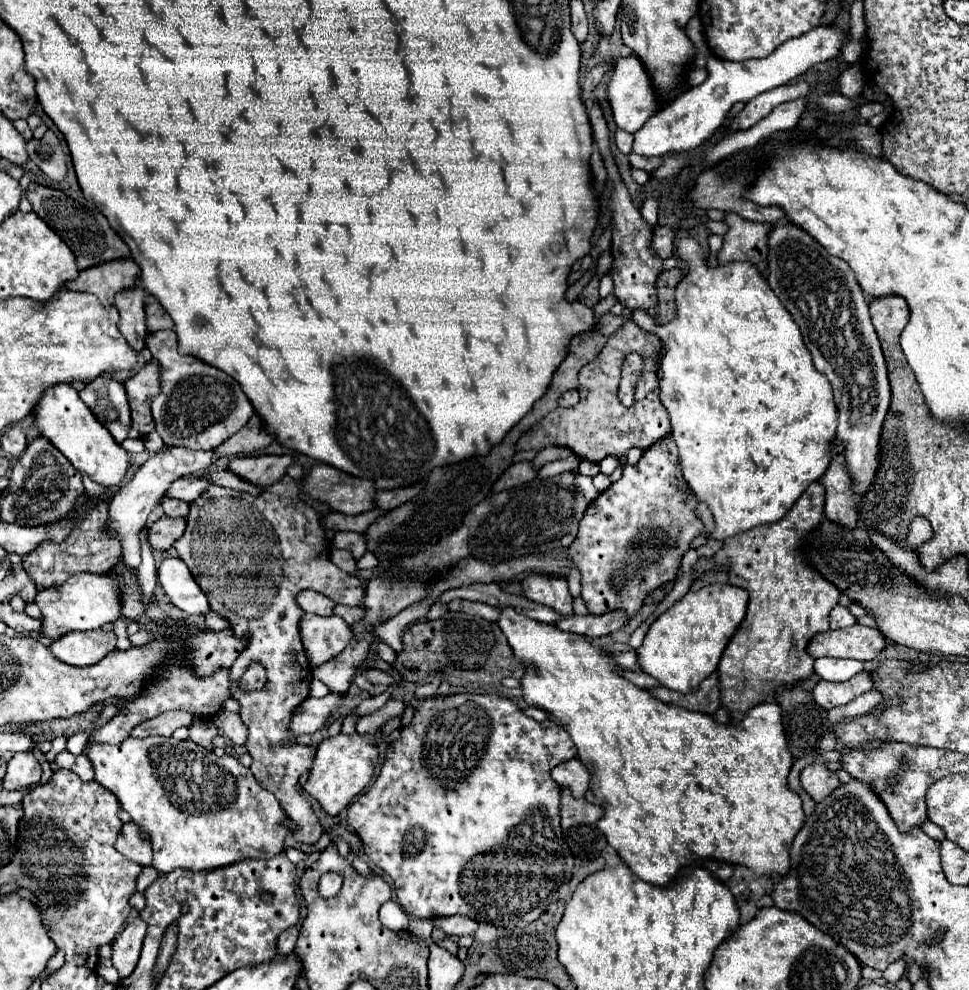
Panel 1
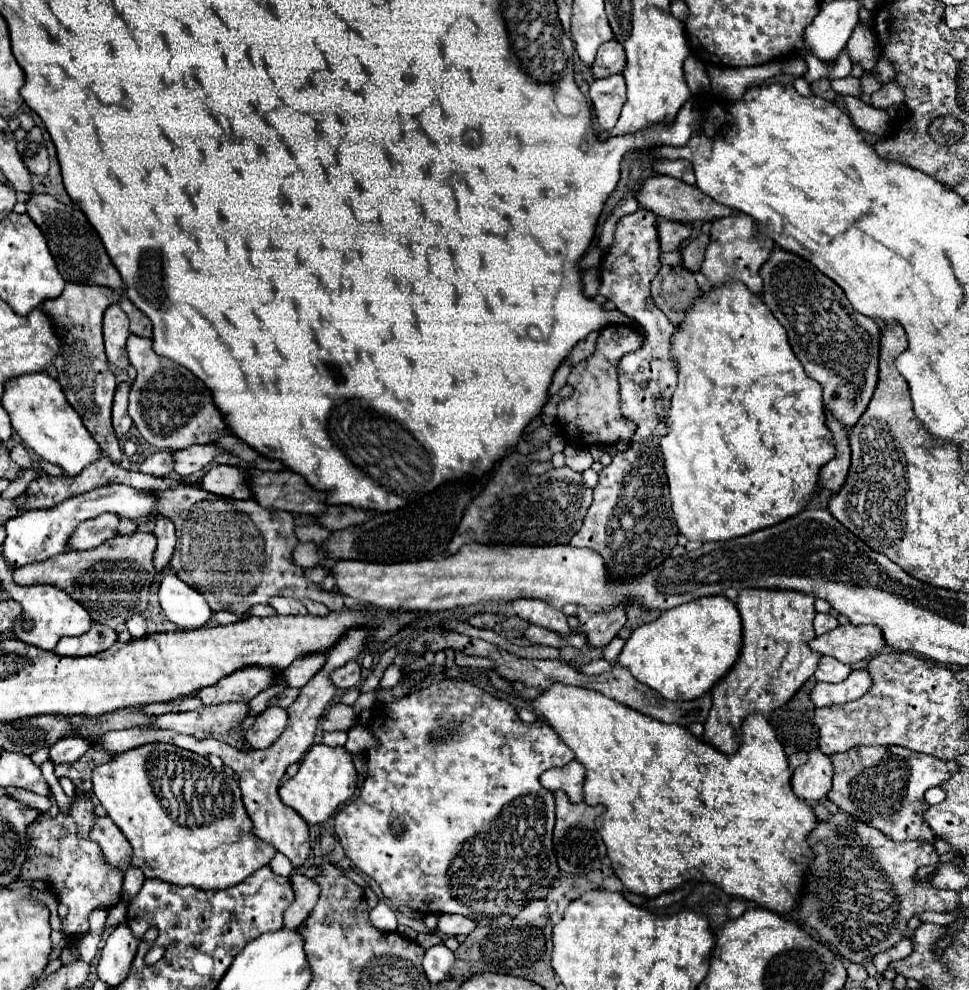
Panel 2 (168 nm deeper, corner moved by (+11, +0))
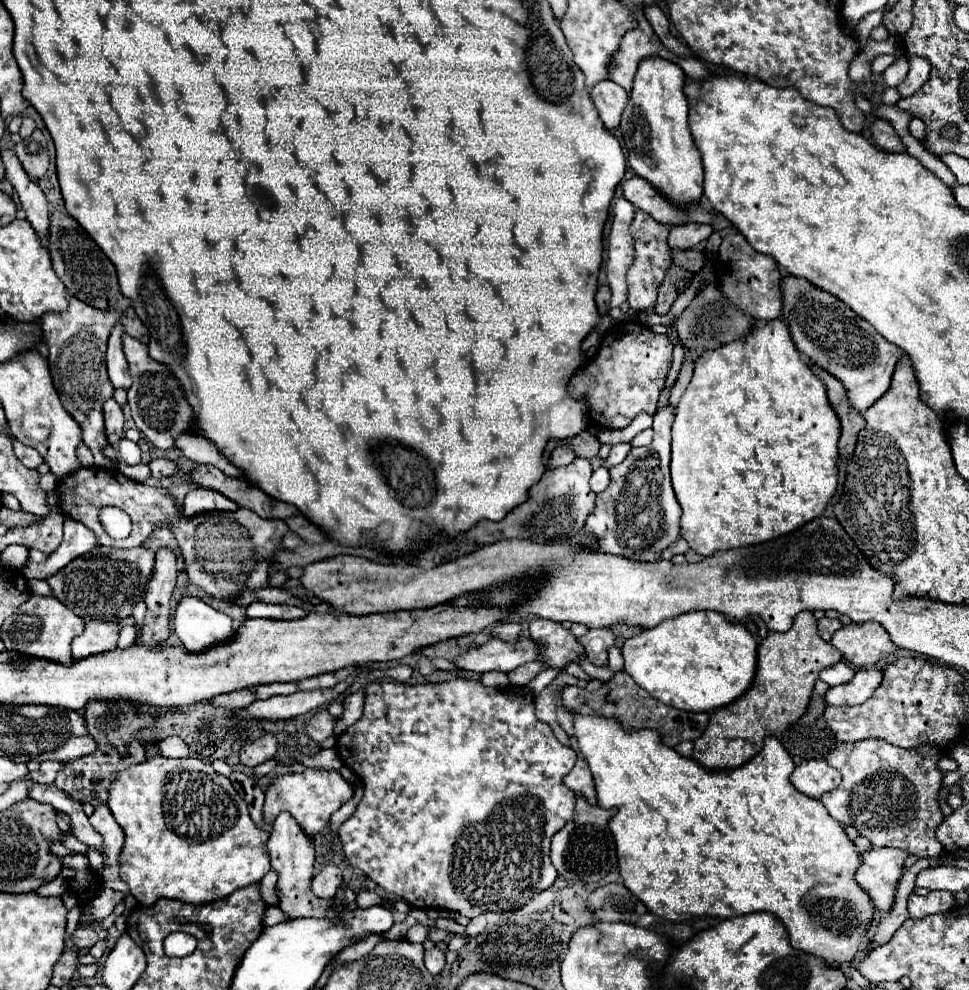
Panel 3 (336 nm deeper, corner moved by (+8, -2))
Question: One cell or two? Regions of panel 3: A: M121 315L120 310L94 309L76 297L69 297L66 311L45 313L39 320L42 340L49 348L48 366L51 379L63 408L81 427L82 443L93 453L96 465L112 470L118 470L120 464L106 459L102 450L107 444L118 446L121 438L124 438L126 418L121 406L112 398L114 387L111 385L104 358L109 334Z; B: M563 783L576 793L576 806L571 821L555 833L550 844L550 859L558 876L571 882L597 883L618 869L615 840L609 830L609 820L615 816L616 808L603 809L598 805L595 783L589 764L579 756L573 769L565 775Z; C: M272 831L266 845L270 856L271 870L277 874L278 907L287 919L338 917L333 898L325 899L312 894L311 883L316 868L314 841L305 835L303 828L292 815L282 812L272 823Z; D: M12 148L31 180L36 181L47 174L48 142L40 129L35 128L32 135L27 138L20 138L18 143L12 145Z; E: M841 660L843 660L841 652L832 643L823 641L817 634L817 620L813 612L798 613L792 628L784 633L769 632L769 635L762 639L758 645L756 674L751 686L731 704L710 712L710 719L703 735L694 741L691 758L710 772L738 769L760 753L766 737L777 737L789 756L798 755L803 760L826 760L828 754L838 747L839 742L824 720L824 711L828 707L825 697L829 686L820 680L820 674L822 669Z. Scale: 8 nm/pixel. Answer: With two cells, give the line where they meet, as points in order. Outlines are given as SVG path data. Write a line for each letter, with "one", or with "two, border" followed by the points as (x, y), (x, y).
A: two, border (112, 398), (108, 398), (102, 404), (104, 432), (108, 443)
B: two, border (576, 796), (581, 794), (591, 804), (597, 804)
C: one
D: one
E: two, border (819, 680), (814, 685), (806, 711), (777, 737)

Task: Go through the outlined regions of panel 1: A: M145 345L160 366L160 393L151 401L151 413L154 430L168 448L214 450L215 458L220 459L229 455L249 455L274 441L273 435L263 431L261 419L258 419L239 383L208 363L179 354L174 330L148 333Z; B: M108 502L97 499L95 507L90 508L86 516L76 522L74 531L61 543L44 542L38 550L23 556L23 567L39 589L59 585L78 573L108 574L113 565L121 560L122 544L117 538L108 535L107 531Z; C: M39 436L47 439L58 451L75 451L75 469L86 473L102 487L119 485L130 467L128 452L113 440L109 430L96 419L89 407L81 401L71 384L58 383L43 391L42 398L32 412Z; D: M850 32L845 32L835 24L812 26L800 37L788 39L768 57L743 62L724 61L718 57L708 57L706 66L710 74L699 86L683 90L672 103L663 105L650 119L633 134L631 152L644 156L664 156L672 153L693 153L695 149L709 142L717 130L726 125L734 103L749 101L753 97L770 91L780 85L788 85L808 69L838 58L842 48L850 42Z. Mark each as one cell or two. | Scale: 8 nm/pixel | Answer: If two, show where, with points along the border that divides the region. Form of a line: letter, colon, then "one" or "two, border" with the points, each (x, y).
A: two, border (254, 413), (244, 426), (213, 449)
B: one
C: one
D: one

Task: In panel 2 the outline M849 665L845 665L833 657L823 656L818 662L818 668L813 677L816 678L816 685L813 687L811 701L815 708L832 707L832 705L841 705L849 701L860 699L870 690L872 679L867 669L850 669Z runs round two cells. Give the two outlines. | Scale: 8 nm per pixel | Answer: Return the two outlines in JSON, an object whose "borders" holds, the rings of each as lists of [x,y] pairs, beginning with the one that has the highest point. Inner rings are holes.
{"borders":[[[[823,656],[818,662],[818,668],[813,677],[816,682],[824,682],[837,684],[848,678],[848,675],[853,671],[849,665],[845,665],[833,657]]],[[[854,669],[841,683],[816,682],[811,694],[815,708],[832,707],[860,699],[870,690],[872,679],[867,669]]]]}

